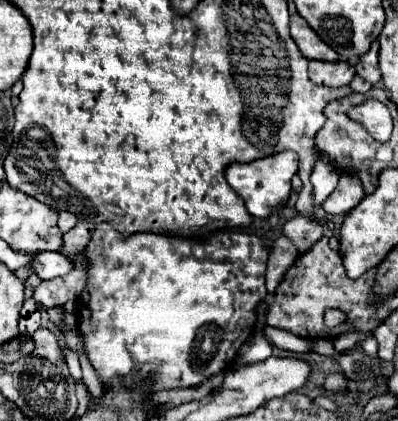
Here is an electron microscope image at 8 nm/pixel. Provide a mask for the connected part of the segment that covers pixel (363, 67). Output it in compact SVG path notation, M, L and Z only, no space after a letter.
M375 40L375 42L371 44L369 52L363 54L363 56L359 58L357 66L355 66L355 68L357 68L357 74L359 74L363 80L371 82L371 84L377 84L377 82L381 80L381 72L379 72L379 60L377 60L377 56L379 56L379 42Z

